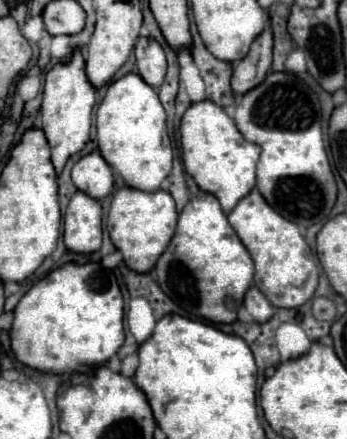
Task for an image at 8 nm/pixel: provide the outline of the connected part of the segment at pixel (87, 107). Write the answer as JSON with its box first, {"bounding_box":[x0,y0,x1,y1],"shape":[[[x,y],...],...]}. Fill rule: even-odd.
{"bounding_box":[42,48,96,174],"shape":[[[74,48],[72,58],[68,62],[56,64],[46,74],[44,100],[42,100],[42,130],[48,136],[52,162],[58,174],[62,172],[66,160],[84,148],[90,136],[92,108],[96,104],[96,88],[88,82],[84,68],[86,68],[86,60],[82,56],[82,48]]]}

